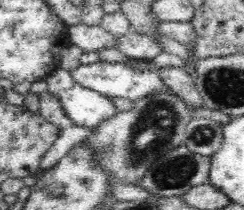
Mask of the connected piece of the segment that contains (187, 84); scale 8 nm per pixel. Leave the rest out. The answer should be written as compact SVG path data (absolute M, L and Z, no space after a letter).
M182 67L159 68L155 71L162 79L163 83L181 97L189 106L200 107L203 99L197 91L196 81Z

